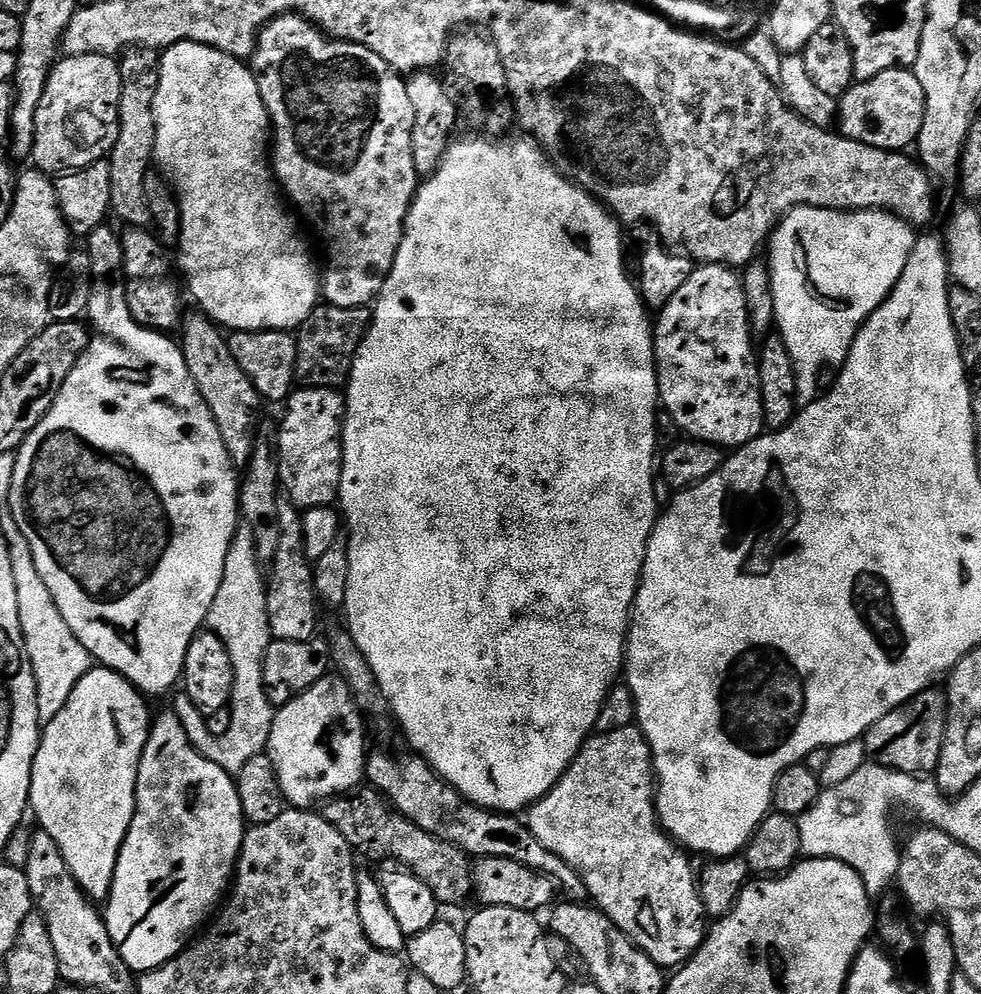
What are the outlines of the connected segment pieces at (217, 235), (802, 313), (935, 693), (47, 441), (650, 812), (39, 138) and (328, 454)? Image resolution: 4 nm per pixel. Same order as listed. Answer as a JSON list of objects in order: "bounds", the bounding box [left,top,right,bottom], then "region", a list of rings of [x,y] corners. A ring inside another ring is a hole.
[{"bounds":[154,42,322,332],"region":[[[182,42],[182,43],[181,43],[181,44],[176,44],[176,45],[174,45],[174,46],[173,46],[173,48],[166,48],[166,49],[163,49],[163,52],[162,52],[162,55],[161,55],[161,58],[160,58],[160,81],[159,81],[159,82],[158,82],[158,94],[154,94],[154,122],[155,122],[155,123],[156,123],[156,155],[155,155],[155,157],[154,157],[154,164],[155,164],[155,167],[156,167],[156,168],[157,168],[157,169],[159,169],[159,171],[160,171],[160,172],[161,172],[161,173],[163,173],[163,175],[164,175],[164,176],[165,176],[165,177],[167,177],[167,179],[168,179],[168,180],[169,180],[169,181],[170,181],[170,184],[171,184],[171,187],[172,187],[172,188],[173,188],[173,189],[174,189],[174,191],[175,191],[175,193],[176,193],[176,195],[177,195],[177,197],[178,197],[178,199],[179,199],[179,202],[180,202],[180,235],[179,235],[179,237],[178,237],[178,245],[179,245],[179,244],[180,244],[180,264],[179,264],[179,260],[178,260],[178,268],[179,268],[179,271],[180,271],[180,268],[181,268],[181,270],[182,270],[182,271],[184,271],[184,280],[185,280],[185,281],[184,281],[184,280],[183,280],[183,283],[184,283],[184,284],[185,284],[185,285],[186,285],[186,288],[187,288],[187,284],[186,284],[186,283],[188,283],[188,288],[189,288],[189,290],[190,290],[190,291],[192,291],[192,296],[193,296],[193,298],[194,298],[194,299],[196,299],[196,305],[195,305],[195,307],[196,307],[196,308],[197,308],[197,309],[199,309],[199,311],[201,311],[201,312],[203,312],[203,313],[204,313],[204,315],[206,315],[206,316],[209,316],[209,317],[210,317],[210,319],[212,319],[212,320],[214,320],[214,321],[216,321],[216,323],[217,323],[217,324],[219,324],[219,325],[220,325],[220,327],[221,327],[221,329],[224,329],[224,330],[231,330],[231,331],[232,331],[232,332],[257,332],[257,331],[258,331],[258,330],[266,330],[266,329],[267,329],[267,328],[278,328],[278,329],[281,329],[281,330],[296,330],[296,329],[299,329],[299,327],[300,327],[300,325],[302,325],[302,324],[304,324],[304,323],[305,323],[305,322],[306,322],[306,318],[310,318],[310,314],[311,314],[311,313],[312,313],[312,311],[314,311],[314,309],[315,309],[315,308],[316,308],[316,307],[318,307],[318,305],[319,305],[319,304],[320,304],[320,303],[321,303],[321,300],[322,300],[322,276],[321,276],[321,273],[320,273],[320,272],[319,272],[319,271],[318,271],[318,264],[317,264],[317,268],[316,268],[316,264],[315,264],[315,262],[314,262],[314,261],[312,261],[312,252],[311,252],[311,250],[310,250],[310,249],[308,249],[308,244],[307,244],[307,242],[306,242],[306,241],[304,241],[304,240],[303,240],[303,238],[302,238],[302,237],[300,237],[300,232],[299,232],[299,230],[298,230],[298,229],[296,229],[296,224],[295,224],[295,222],[294,222],[294,221],[292,221],[292,216],[291,216],[291,214],[290,214],[290,213],[288,213],[288,212],[287,212],[287,210],[286,210],[286,209],[284,209],[284,204],[285,204],[285,201],[284,201],[284,200],[283,200],[283,199],[282,199],[282,192],[281,192],[281,189],[280,189],[280,188],[279,188],[279,187],[278,187],[278,184],[277,184],[277,181],[276,181],[276,180],[275,180],[275,179],[274,179],[274,172],[273,172],[273,169],[272,169],[272,168],[271,168],[271,167],[270,167],[270,152],[269,152],[269,148],[270,148],[270,121],[269,121],[269,118],[268,118],[268,111],[267,111],[267,110],[266,110],[266,106],[265,106],[265,105],[264,105],[264,103],[263,103],[263,102],[262,102],[262,94],[261,94],[261,93],[260,93],[260,91],[259,91],[259,90],[258,90],[258,82],[257,82],[257,81],[256,81],[256,76],[255,76],[255,75],[254,75],[254,73],[252,73],[252,70],[251,70],[251,67],[249,67],[249,65],[248,65],[248,64],[247,64],[247,63],[245,63],[245,61],[243,61],[243,60],[237,60],[237,59],[236,59],[236,57],[235,57],[235,56],[231,56],[231,55],[230,55],[230,54],[226,54],[226,53],[225,53],[225,52],[220,52],[220,51],[219,51],[219,50],[218,50],[218,49],[217,49],[217,48],[211,48],[211,47],[210,47],[210,46],[206,46],[206,45],[205,45],[205,44],[195,44],[195,43],[194,43],[194,42]]]},{"bounds":[770,208,917,405],"region":[[[794,208],[776,225],[770,237],[776,328],[796,367],[796,398],[801,405],[816,399],[821,373],[844,365],[860,327],[878,306],[882,306],[898,278],[902,278],[916,237],[917,233],[908,221],[892,212],[879,210],[836,212],[833,208]]]},{"bounds":[862,686,948,773],"region":[[[933,686],[920,692],[902,706],[890,710],[886,718],[878,718],[878,722],[874,722],[874,726],[870,726],[870,730],[864,733],[862,741],[865,750],[875,763],[899,772],[935,773],[948,725],[948,698],[938,689]]]},{"bounds":[10,226,240,698],"region":[[[105,226],[94,230],[86,238],[86,250],[92,256],[93,278],[86,313],[90,321],[88,349],[78,358],[74,370],[70,370],[42,422],[34,426],[34,430],[16,452],[10,506],[14,522],[18,522],[18,530],[22,530],[22,534],[26,534],[26,542],[30,542],[34,566],[38,574],[42,574],[42,582],[46,582],[58,610],[62,610],[66,626],[74,630],[78,642],[86,646],[97,665],[113,668],[119,676],[125,676],[139,692],[143,692],[145,697],[153,698],[152,696],[160,696],[163,692],[170,691],[175,684],[177,687],[181,683],[186,650],[196,633],[205,627],[208,611],[218,594],[218,586],[222,586],[226,554],[237,534],[240,520],[240,498],[237,469],[230,454],[226,454],[226,446],[222,446],[222,434],[218,434],[218,426],[198,386],[194,386],[194,378],[190,378],[190,370],[179,343],[171,335],[144,328],[134,322],[134,314],[130,314],[130,306],[126,302],[128,291],[124,285],[124,255],[120,237],[119,231],[115,232],[111,226]]]},{"bounds":[526,726,706,970],"region":[[[633,726],[622,730],[614,730],[613,732],[592,734],[584,741],[580,752],[574,758],[572,765],[566,770],[566,774],[562,774],[560,781],[541,800],[536,801],[531,808],[527,809],[526,823],[534,834],[534,838],[538,838],[538,842],[542,842],[542,846],[546,846],[546,850],[558,854],[558,858],[562,858],[562,862],[569,864],[579,874],[586,886],[591,903],[595,907],[601,908],[646,955],[654,958],[654,962],[659,964],[661,968],[676,970],[688,963],[689,958],[696,953],[700,948],[700,944],[704,941],[706,913],[700,897],[698,876],[694,868],[692,872],[692,864],[687,860],[689,857],[686,855],[685,849],[677,845],[676,841],[661,828],[660,821],[656,819],[657,791],[657,785],[654,783],[652,751],[639,727]]]},{"bounds":[31,54,122,174],"region":[[[82,54],[57,59],[48,76],[42,102],[38,102],[31,163],[42,172],[63,174],[76,172],[80,168],[105,159],[111,153],[114,142],[118,142],[121,102],[122,74],[119,63],[113,57],[102,54]]]},{"bounds":[278,386,345,510],"region":[[[300,386],[288,397],[283,408],[284,421],[279,421],[278,424],[278,443],[280,445],[280,482],[287,499],[300,510],[335,505],[340,494],[340,479],[344,465],[345,397],[334,388]]]}]

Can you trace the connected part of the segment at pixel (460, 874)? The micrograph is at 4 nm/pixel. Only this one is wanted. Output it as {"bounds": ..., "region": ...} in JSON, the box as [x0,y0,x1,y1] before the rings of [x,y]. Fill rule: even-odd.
{"bounds":[322,786,473,905],"region":[[[361,786],[327,801],[323,805],[322,815],[361,857],[372,856],[375,852],[389,856],[392,859],[389,861],[407,868],[419,880],[426,882],[441,905],[460,904],[467,896],[473,895],[472,865],[468,853],[434,834],[426,834],[426,830],[410,822],[401,812],[393,810],[375,788]]]}

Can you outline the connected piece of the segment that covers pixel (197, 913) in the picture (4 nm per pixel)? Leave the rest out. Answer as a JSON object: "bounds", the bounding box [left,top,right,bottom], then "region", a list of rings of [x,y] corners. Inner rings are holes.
{"bounds":[103,713,245,974],"region":[[[174,713],[157,715],[138,766],[136,813],[103,913],[110,938],[133,974],[161,968],[184,951],[191,932],[229,891],[245,831],[235,779],[201,756]]]}

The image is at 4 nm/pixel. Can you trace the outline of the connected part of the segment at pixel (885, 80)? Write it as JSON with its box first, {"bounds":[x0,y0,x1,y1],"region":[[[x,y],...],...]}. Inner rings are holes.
{"bounds":[838,68,926,152],"region":[[[891,68],[874,74],[872,80],[853,83],[845,96],[839,97],[838,132],[854,142],[882,150],[903,152],[919,141],[926,118],[926,90],[912,68]]]}

